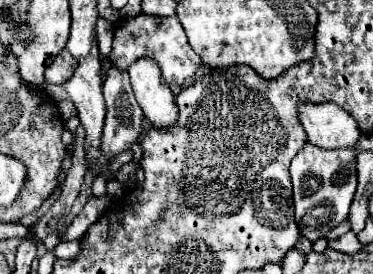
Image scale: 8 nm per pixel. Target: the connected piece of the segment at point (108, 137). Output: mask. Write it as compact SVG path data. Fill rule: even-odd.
M111 64L109 72L107 72L107 80L103 84L103 96L105 96L105 104L107 104L107 118L105 118L105 128L103 128L103 138L101 138L101 150L107 154L107 162L103 164L101 172L95 176L95 182L92 186L92 196L102 197L106 195L107 178L103 176L103 172L107 170L109 166L109 160L123 152L123 150L129 150L137 140L139 140L139 134L141 134L141 120L143 120L143 112L133 96L133 90L131 90L131 84L129 84L129 74L117 66Z

